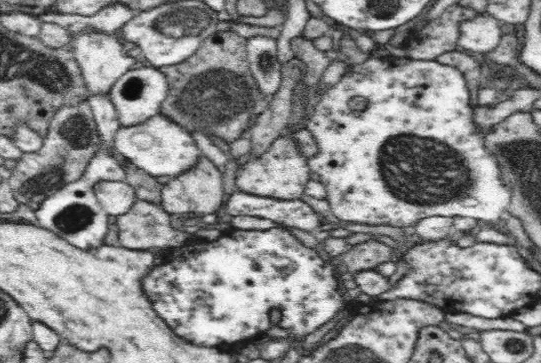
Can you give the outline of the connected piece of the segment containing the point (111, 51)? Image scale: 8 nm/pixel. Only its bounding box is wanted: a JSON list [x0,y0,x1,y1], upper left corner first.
[71,34,135,103]

